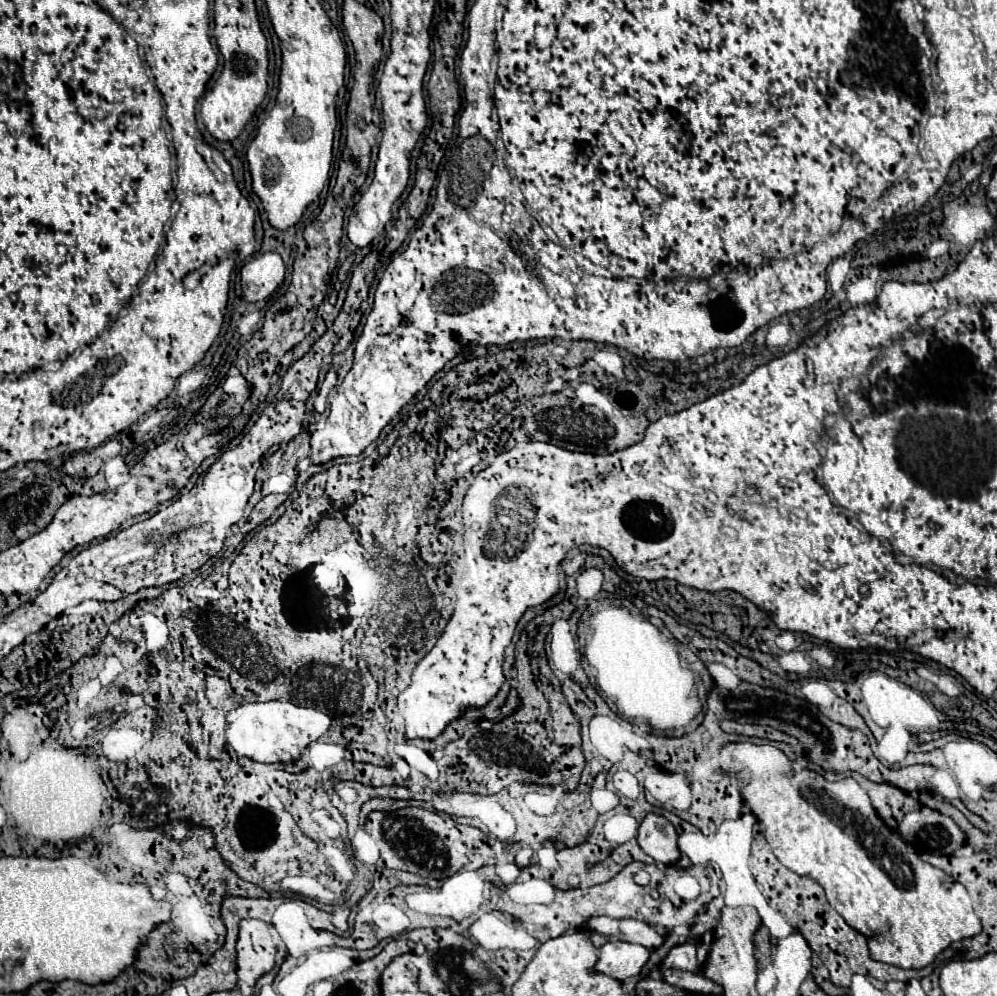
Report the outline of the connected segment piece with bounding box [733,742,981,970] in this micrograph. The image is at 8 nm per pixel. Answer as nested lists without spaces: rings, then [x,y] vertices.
[[[743,742],[733,750],[733,760],[739,762],[739,772],[749,772],[749,784],[741,788],[741,794],[763,824],[763,834],[777,860],[791,872],[821,884],[837,914],[867,938],[871,960],[903,970],[919,970],[929,966],[951,942],[973,938],[981,932],[981,922],[971,908],[967,890],[949,874],[923,862],[913,848],[907,848],[907,844],[895,836],[895,830],[887,828],[883,820],[875,816],[869,796],[853,778],[827,782],[811,770],[785,774],[787,756],[771,744],[755,746]]]

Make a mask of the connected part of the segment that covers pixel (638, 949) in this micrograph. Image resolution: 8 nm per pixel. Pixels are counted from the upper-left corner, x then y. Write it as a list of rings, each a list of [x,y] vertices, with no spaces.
[[[609,942],[601,946],[599,960],[595,970],[615,978],[625,980],[641,973],[641,968],[647,964],[651,952],[641,944],[629,942]]]

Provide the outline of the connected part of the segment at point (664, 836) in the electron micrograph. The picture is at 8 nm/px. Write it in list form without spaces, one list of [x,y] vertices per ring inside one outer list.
[[[667,822],[667,832],[639,832],[637,840],[643,852],[655,862],[671,866],[681,858],[681,852],[677,848],[677,832],[671,822]]]

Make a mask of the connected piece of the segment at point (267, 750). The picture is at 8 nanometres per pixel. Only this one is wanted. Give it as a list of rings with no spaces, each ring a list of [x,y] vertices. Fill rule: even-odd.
[[[255,702],[237,708],[227,726],[227,742],[231,748],[245,758],[263,764],[289,764],[299,760],[301,750],[307,748],[313,740],[319,740],[331,726],[331,718],[313,708],[299,708],[291,702]]]

